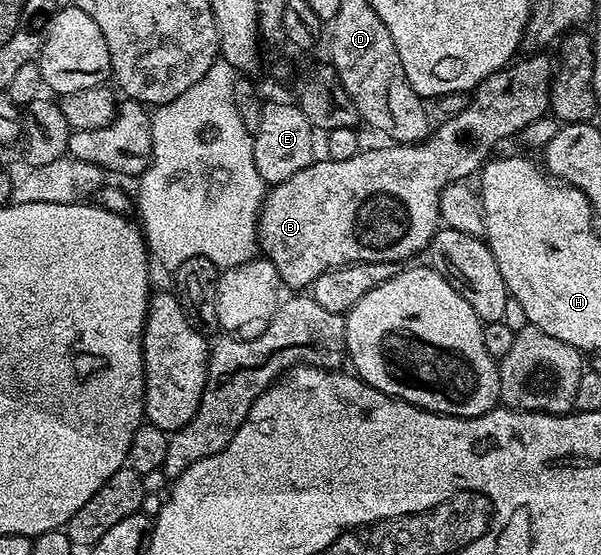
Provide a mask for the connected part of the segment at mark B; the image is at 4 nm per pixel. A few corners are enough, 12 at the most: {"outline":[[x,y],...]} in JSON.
{"outline":[[554,61],[490,74],[415,145],[313,161],[260,204],[259,252],[304,291],[404,263],[440,192],[549,112]]}

